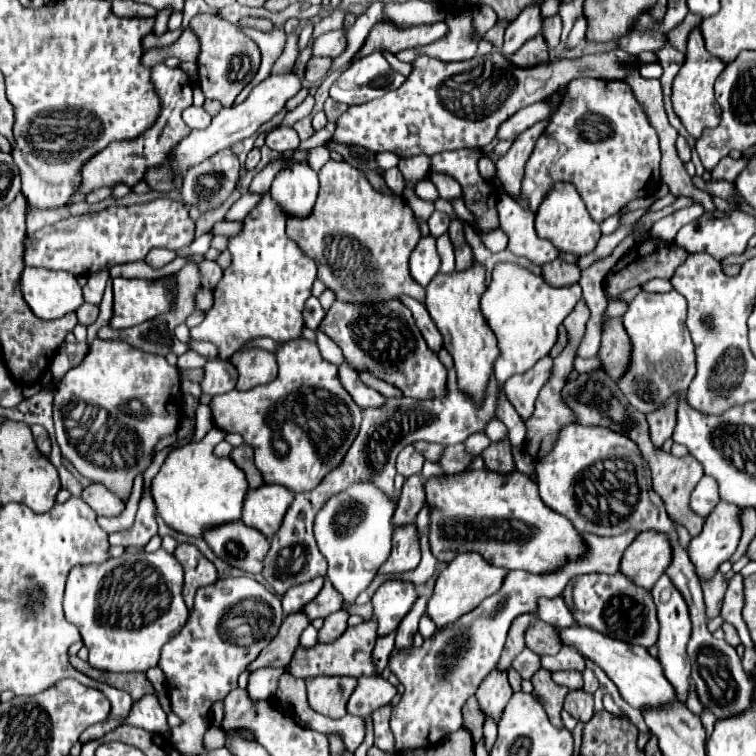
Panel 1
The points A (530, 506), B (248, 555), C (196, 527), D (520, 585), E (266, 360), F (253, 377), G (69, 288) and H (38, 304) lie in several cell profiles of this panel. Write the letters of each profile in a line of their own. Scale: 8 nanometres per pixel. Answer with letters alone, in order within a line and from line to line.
A
B
C
D
E F
G H

